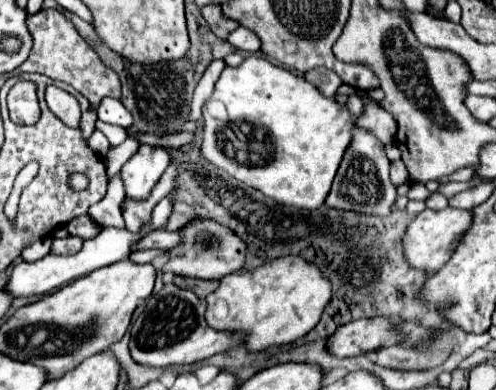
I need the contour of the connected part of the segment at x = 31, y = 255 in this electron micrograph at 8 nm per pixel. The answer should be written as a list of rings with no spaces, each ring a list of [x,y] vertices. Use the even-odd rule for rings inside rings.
[[[45,237],[45,239],[29,245],[27,249],[23,249],[23,253],[21,253],[23,261],[37,261],[37,259],[45,257],[49,253],[49,249],[51,249],[51,241],[53,241],[51,237]]]

